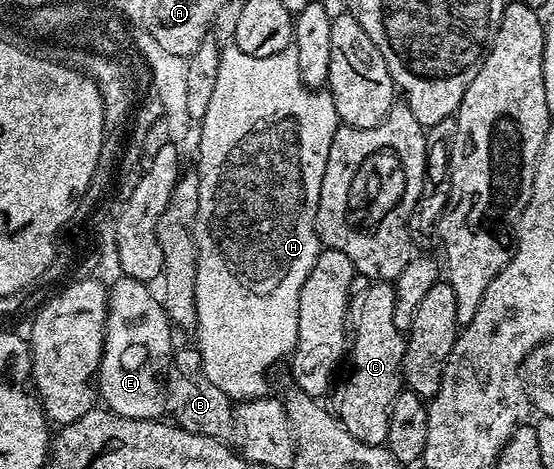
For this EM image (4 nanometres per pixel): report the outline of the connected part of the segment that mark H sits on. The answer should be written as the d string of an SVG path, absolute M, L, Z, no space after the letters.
M227 44L220 49L217 85L213 87L213 96L209 99L209 112L205 112L199 130L199 163L197 169L201 180L201 200L197 204L195 221L195 239L197 240L198 262L197 283L194 289L197 304L195 348L202 358L202 370L207 380L212 381L228 398L240 402L264 397L267 393L267 372L284 356L288 357L295 349L297 338L297 316L300 304L301 288L321 249L319 233L315 227L317 204L321 196L321 180L325 176L325 164L329 160L329 144L340 128L337 108L326 89L308 90L301 80L297 68L297 52L294 45L285 47L273 56L258 58L241 52L234 44Z

